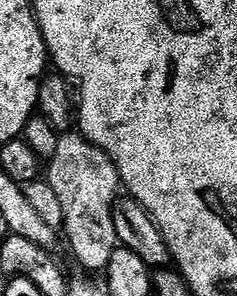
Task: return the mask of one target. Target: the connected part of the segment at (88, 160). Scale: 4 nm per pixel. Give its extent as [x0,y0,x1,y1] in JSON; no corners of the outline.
[46,132,122,271]

